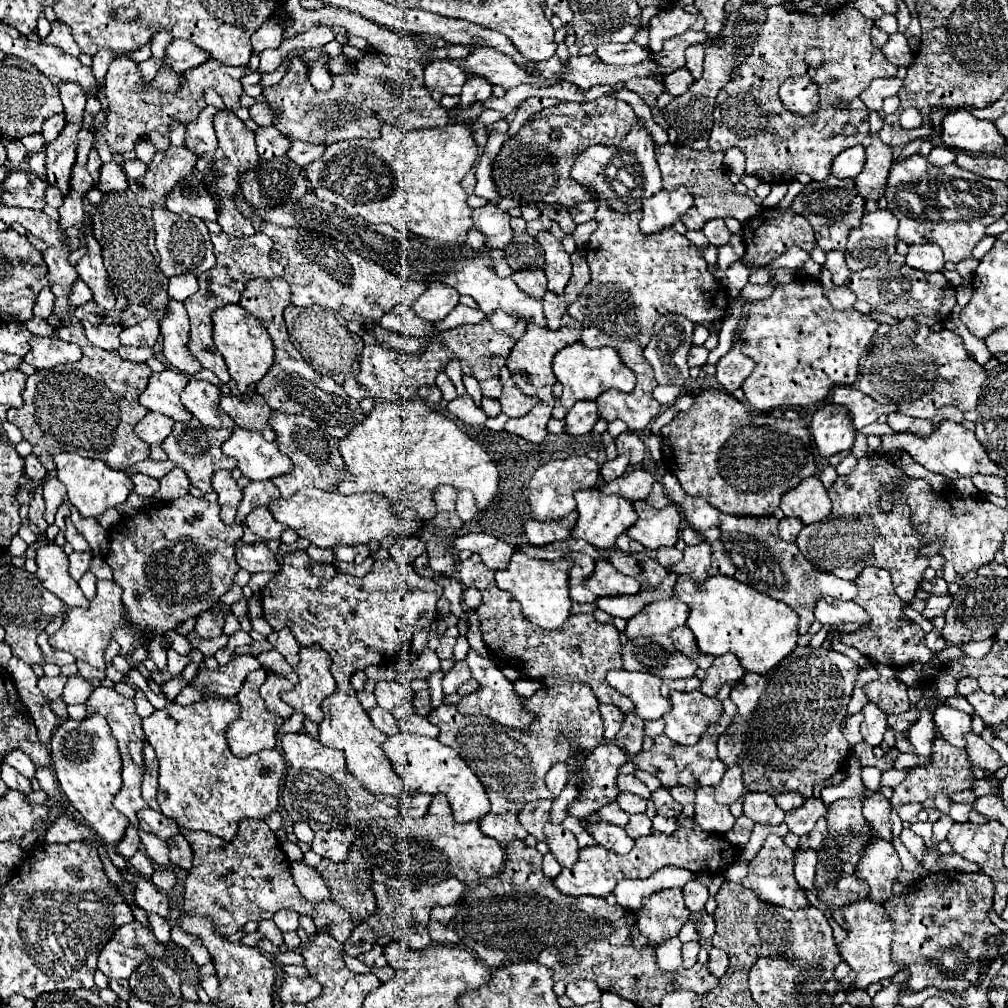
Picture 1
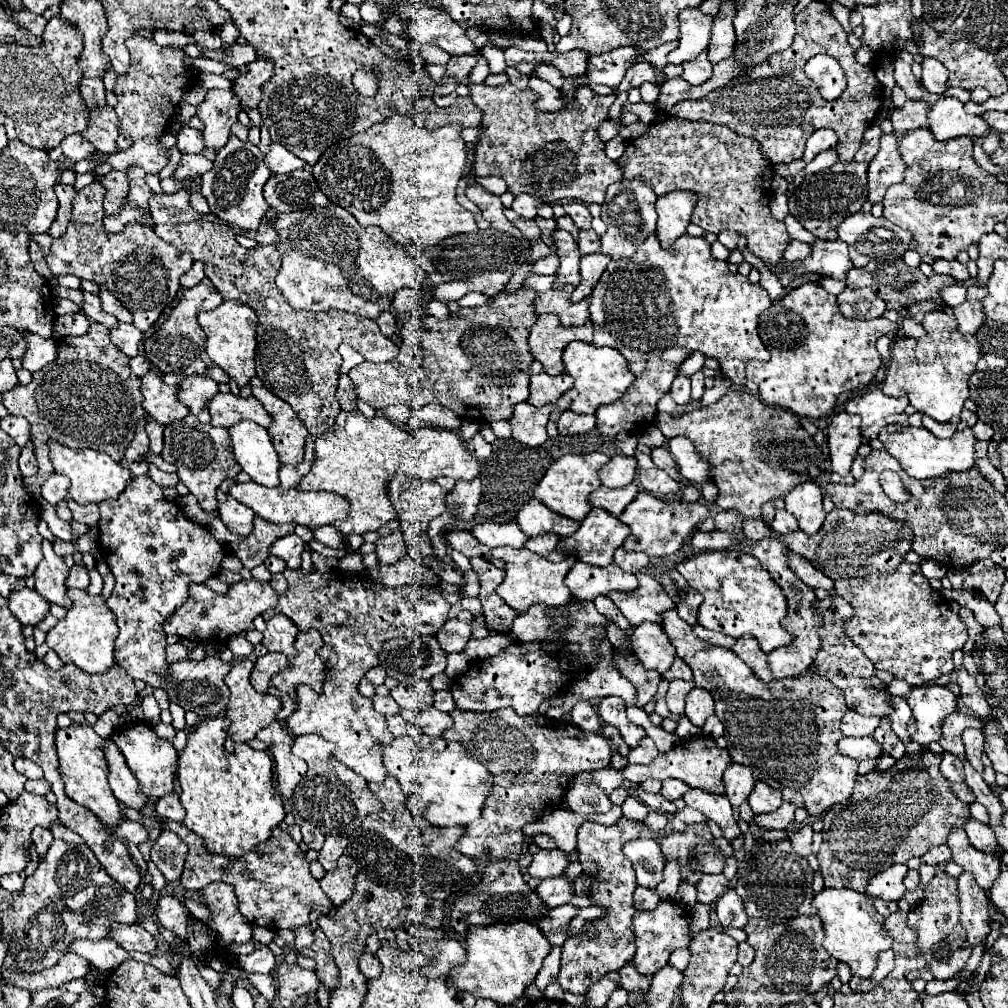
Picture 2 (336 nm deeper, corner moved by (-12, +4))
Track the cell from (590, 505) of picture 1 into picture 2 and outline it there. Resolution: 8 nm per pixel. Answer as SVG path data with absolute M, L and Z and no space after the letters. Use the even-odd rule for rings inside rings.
M592 508L582 520L578 532L562 538L562 544L566 550L578 552L578 560L594 566L606 566L614 560L614 550L624 544L628 534L628 524L620 522L610 512Z

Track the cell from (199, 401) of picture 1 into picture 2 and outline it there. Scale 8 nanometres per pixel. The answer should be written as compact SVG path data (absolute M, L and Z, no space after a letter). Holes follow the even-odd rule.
M186 376L180 384L180 402L184 402L190 412L204 424L212 422L208 412L208 400L218 394L218 384L208 376Z

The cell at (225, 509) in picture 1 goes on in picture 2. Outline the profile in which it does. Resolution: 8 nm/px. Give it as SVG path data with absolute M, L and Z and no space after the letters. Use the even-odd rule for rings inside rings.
M218 490L218 512L222 522L232 534L248 536L254 528L254 512L248 510L244 504L234 500L230 494Z

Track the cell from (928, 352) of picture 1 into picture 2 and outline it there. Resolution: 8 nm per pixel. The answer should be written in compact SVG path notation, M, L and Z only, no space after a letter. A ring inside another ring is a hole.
M942 310L928 312L922 322L926 336L906 338L898 336L892 344L892 358L886 368L882 382L882 392L886 396L906 396L910 404L938 422L948 422L952 416L962 412L968 400L968 378L976 372L976 362L980 360L980 344L976 336L964 336L958 332L954 318L946 316Z

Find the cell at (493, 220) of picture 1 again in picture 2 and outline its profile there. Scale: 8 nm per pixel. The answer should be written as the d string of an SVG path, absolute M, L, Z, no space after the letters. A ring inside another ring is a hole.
M520 194L516 196L514 204L512 204L512 210L518 212L522 218L536 218L536 210L542 202L534 196L528 196L528 194Z

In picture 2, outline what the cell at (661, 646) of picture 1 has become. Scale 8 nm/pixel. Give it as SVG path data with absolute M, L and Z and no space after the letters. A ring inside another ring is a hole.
M676 656L672 668L670 668L662 678L666 678L666 680L676 680L676 678L680 678L680 680L692 680L692 670L688 668L688 664L684 664L684 662Z

